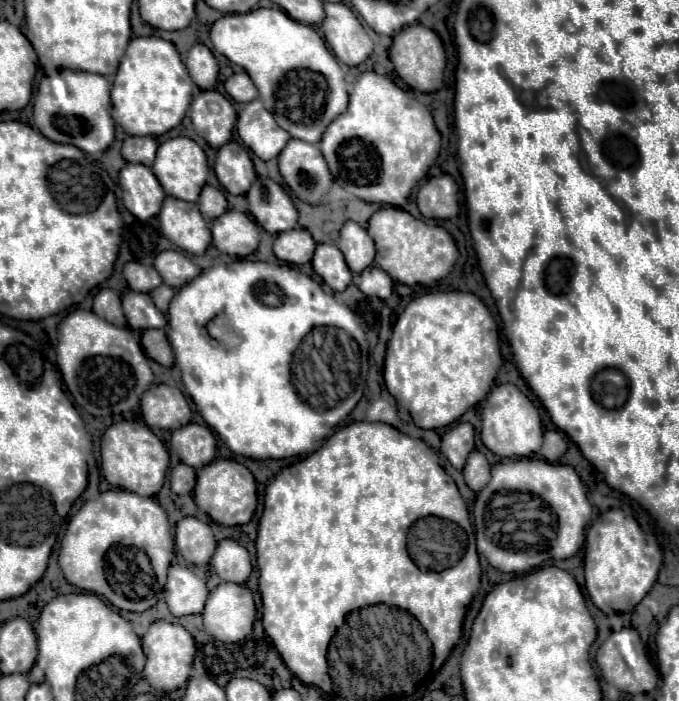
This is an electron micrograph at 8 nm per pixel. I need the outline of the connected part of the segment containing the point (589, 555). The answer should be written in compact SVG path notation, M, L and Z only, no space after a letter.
M616 512L616 514L602 514L586 534L586 556L584 556L584 572L586 572L586 590L590 600L604 612L632 612L634 606L648 594L652 584L658 576L658 562L650 562L646 556L646 540L644 532L634 520L632 514Z

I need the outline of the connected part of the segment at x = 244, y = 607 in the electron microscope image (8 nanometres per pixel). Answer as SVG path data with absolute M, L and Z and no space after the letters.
M218 584L204 608L204 628L220 642L238 642L252 632L256 608L248 586Z

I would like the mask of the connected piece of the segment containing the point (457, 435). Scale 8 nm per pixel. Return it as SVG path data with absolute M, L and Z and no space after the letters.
M460 422L450 430L446 430L442 436L440 452L458 470L462 470L466 456L472 452L472 448L474 448L474 428L470 422Z

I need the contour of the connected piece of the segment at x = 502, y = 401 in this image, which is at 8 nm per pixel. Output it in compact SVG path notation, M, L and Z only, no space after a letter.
M498 384L482 402L482 432L484 446L502 458L532 456L542 446L542 422L534 404L514 384Z

